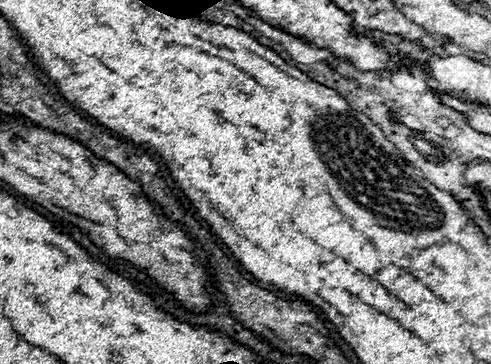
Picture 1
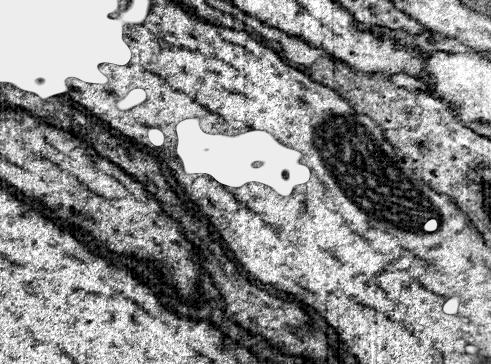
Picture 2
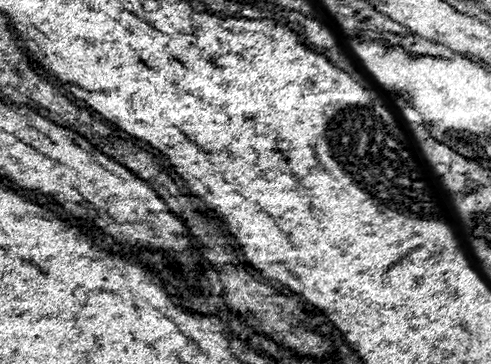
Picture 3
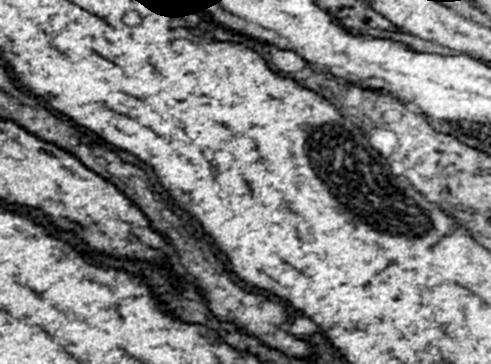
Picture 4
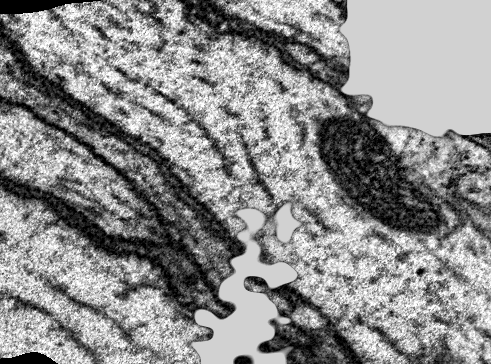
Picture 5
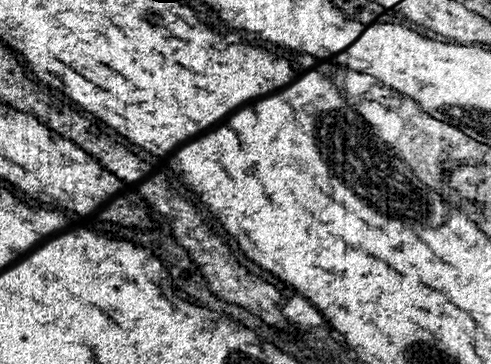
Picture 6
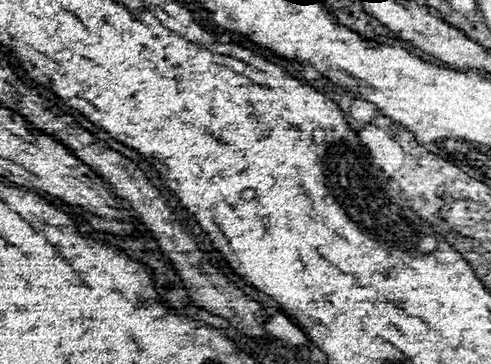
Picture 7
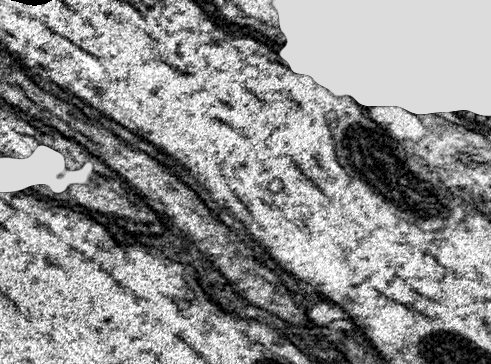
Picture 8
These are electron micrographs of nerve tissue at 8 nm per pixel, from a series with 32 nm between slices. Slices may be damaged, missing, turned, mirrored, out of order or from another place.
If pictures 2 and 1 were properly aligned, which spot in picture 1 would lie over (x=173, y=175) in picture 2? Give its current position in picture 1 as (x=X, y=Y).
(x=172, y=175)

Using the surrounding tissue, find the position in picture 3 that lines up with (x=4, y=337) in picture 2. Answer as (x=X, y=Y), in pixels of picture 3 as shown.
(x=6, y=332)

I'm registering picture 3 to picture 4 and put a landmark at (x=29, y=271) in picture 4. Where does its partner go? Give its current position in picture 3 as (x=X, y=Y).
(x=42, y=253)

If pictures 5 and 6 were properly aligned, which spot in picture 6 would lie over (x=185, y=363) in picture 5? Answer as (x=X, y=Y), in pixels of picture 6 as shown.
(x=182, y=359)

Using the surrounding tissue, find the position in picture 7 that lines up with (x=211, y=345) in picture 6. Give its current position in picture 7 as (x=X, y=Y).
(x=186, y=354)

